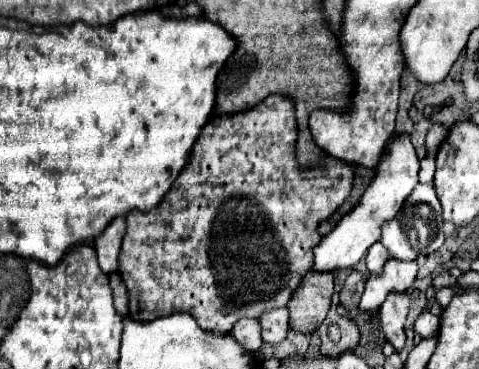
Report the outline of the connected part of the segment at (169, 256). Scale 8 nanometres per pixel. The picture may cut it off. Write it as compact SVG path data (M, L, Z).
M270 94L266 100L262 100L260 104L256 104L246 112L216 116L208 122L208 126L202 130L200 138L194 144L194 152L190 156L188 166L180 172L170 192L166 194L164 202L146 214L134 210L126 216L128 230L120 250L120 276L128 288L130 316L134 320L152 320L174 312L188 312L196 318L200 328L216 334L228 334L238 320L258 318L262 312L268 312L272 308L284 308L288 304L288 300L292 298L294 290L300 286L306 272L312 270L312 262L314 262L312 250L322 240L322 236L318 234L318 224L338 210L338 206L350 196L354 182L354 164L336 160L332 156L324 156L316 168L300 168L296 162L296 140L298 140L298 124L294 116L294 102L290 96L282 96L282 94Z

